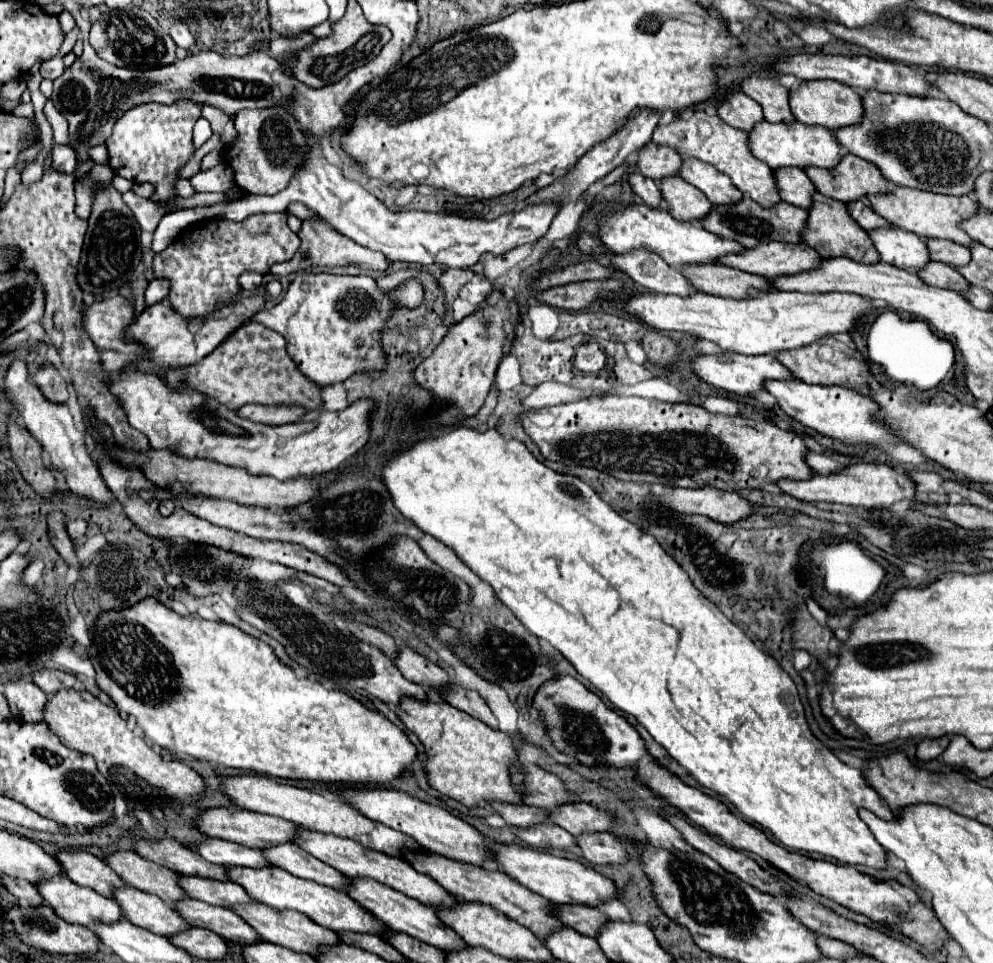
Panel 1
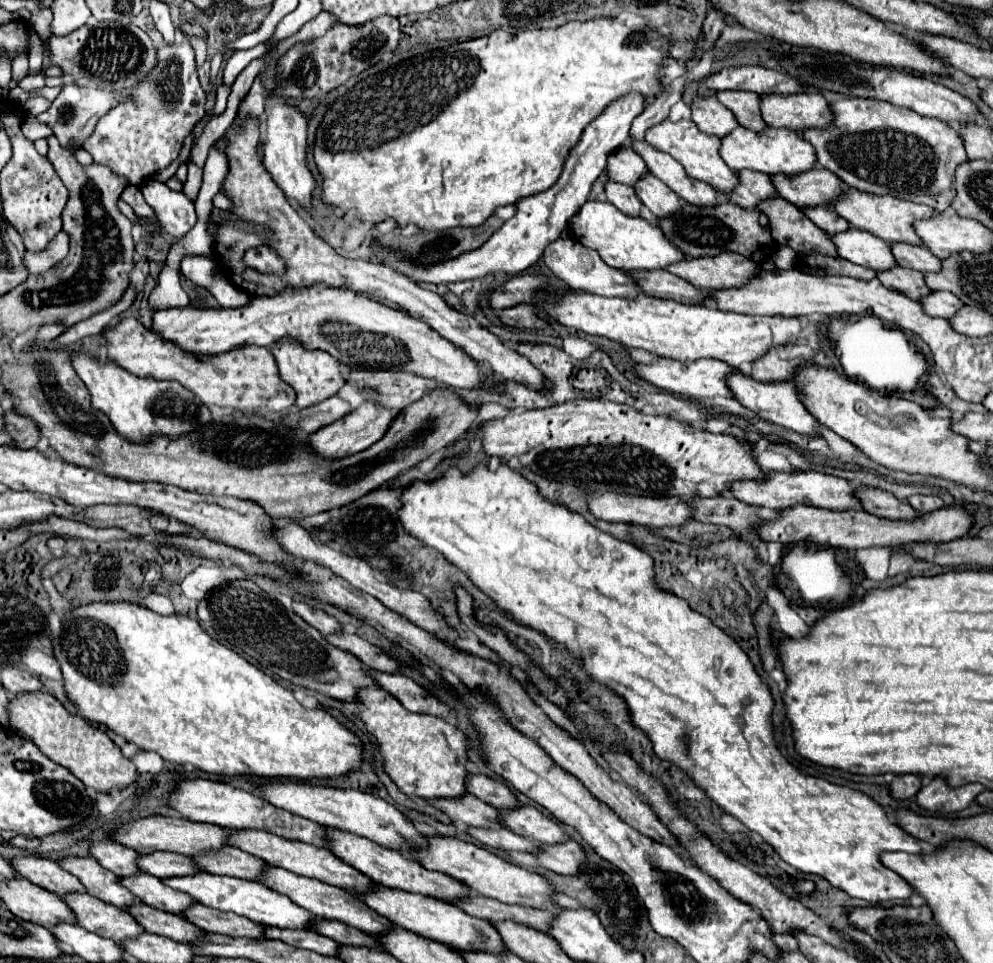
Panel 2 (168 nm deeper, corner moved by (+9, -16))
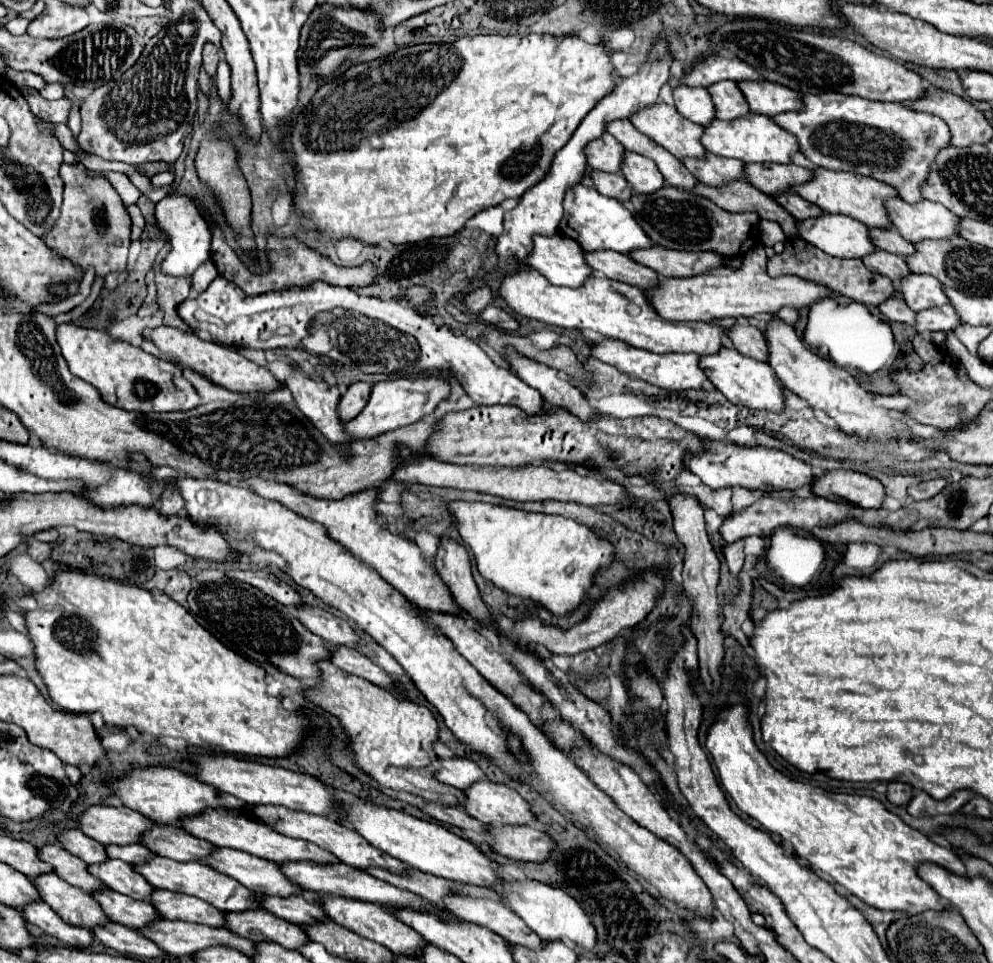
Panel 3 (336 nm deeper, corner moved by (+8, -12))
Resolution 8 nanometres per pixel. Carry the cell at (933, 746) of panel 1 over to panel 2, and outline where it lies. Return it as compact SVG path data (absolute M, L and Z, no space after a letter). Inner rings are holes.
M901 774L895 776L891 782L891 796L893 798L911 798L921 788L921 776L915 774Z

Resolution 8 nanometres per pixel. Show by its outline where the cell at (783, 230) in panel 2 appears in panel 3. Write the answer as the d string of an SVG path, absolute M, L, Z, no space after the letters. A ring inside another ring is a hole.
M734 180L732 184L724 184L718 188L710 188L708 184L696 184L692 192L712 200L716 206L728 212L756 212L760 218L778 222L788 238L796 238L794 236L796 220L792 216L786 216L786 210L774 204L772 196L766 196L764 192L756 190L746 180Z

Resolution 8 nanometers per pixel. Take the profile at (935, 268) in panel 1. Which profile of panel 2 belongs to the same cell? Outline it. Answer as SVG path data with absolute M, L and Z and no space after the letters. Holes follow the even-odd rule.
M897 266L889 272L879 272L877 278L889 290L897 290L897 292L909 296L911 300L921 300L931 294L931 288L925 284L923 274L915 272L915 270L907 270L907 268Z

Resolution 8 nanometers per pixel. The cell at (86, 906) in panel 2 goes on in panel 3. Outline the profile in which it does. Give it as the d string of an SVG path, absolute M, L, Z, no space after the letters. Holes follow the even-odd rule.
M46 872L44 876L34 878L32 884L38 890L40 898L62 920L66 920L72 926L94 928L98 924L110 922L110 920L106 920L106 914L102 912L102 908L98 908L98 902L92 896L88 896L88 892L66 884L54 872Z

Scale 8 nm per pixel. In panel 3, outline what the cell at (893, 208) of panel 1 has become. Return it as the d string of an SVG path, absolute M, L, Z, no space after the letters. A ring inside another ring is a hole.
M814 168L812 170L812 180L806 184L796 184L792 188L798 196L804 200L820 206L824 212L836 212L836 214L846 214L854 220L860 220L868 228L886 228L890 226L890 220L886 216L886 210L882 208L882 200L886 196L898 196L888 184L882 184L874 178L856 174L856 172L838 172L838 170L826 170L826 168Z

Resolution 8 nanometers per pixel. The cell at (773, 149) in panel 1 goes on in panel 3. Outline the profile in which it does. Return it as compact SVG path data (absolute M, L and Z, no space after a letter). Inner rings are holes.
M746 114L742 118L736 118L732 122L722 122L714 120L710 126L704 128L704 134L700 138L702 146L724 158L738 158L742 162L778 162L778 164L788 164L790 154L798 150L798 144L790 132L780 130L770 118L762 114Z

